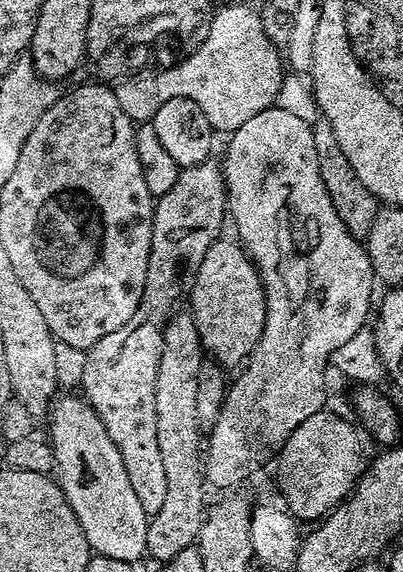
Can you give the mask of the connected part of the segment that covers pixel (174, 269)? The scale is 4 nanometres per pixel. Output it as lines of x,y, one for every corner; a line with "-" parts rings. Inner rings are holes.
211,158
196,166
181,169
172,190
157,197
152,222
152,246
148,254
148,274
140,306
136,306
136,314
132,314
132,318
128,318
120,330
104,334
100,342
92,345
85,353
86,361
82,364
81,395
90,403
92,410
96,410
100,422
104,422
104,430
108,430
108,438
112,438
116,450
120,452
124,470
128,470
128,479
132,482
132,490
136,490
136,498
140,498
140,506
144,506
147,517
156,515
160,510
168,487
160,458
160,446
156,442
156,370
160,366
162,332
172,313
179,307
178,299
181,296
183,299
196,270
200,270
200,262
204,262
208,246
212,246
223,235
222,219
225,221
228,216
224,168
216,160

